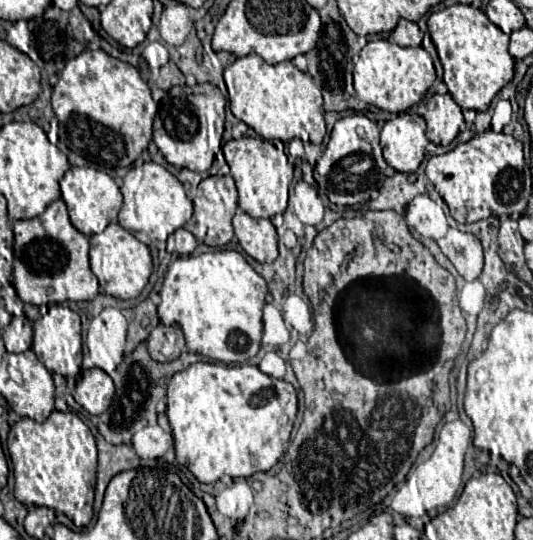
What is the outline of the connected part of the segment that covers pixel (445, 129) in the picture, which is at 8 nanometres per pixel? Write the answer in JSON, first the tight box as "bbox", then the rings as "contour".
{"bbox":[426,95,464,145],"contour":[[[432,95],[426,101],[426,137],[436,145],[450,145],[464,123],[462,109],[446,95]]]}

